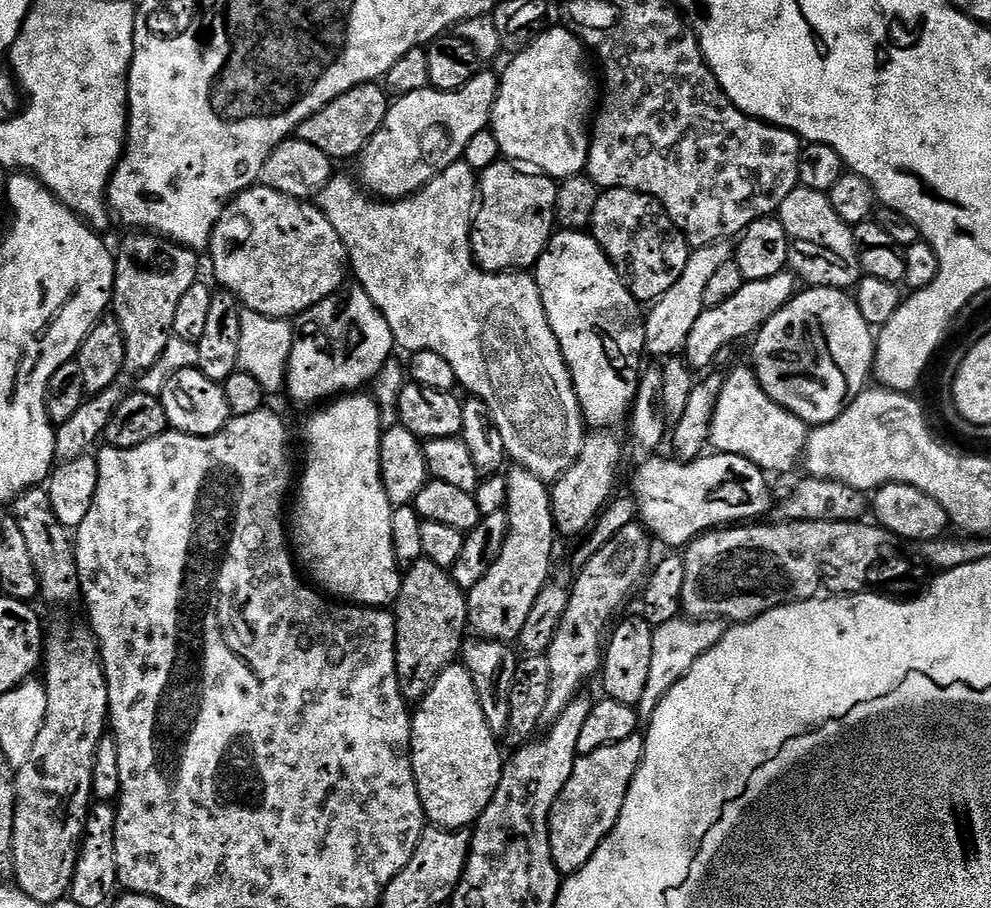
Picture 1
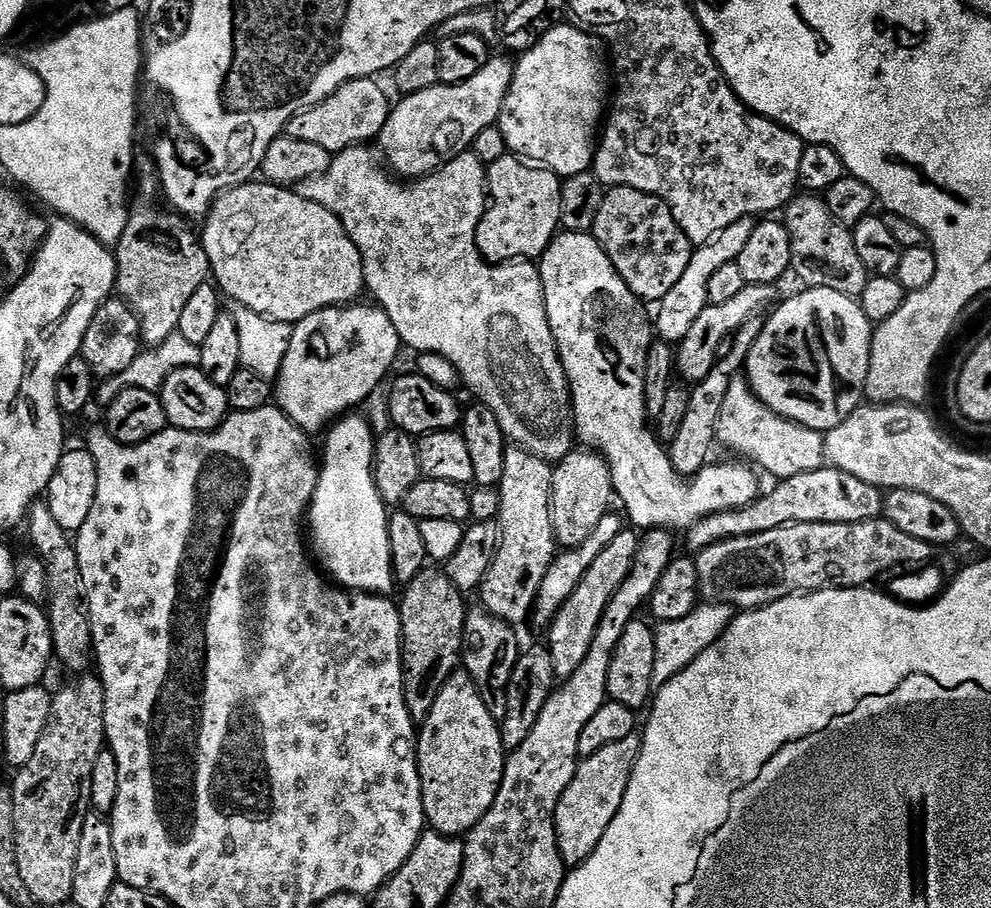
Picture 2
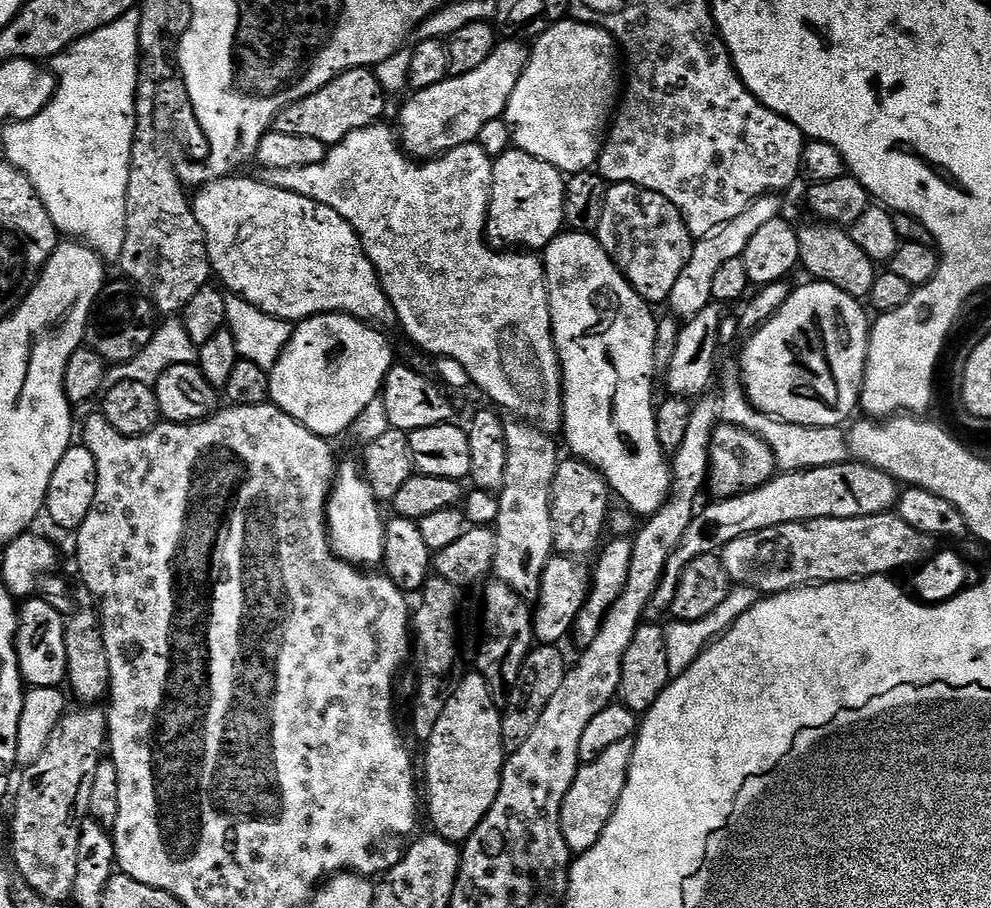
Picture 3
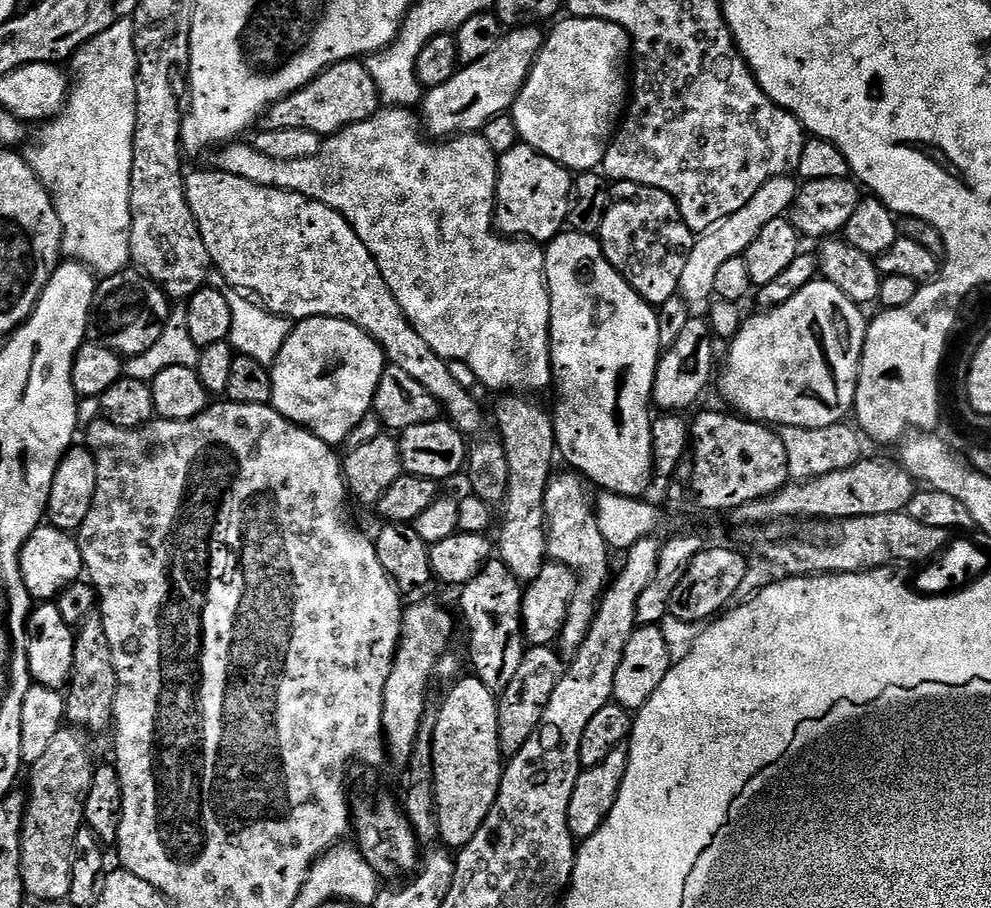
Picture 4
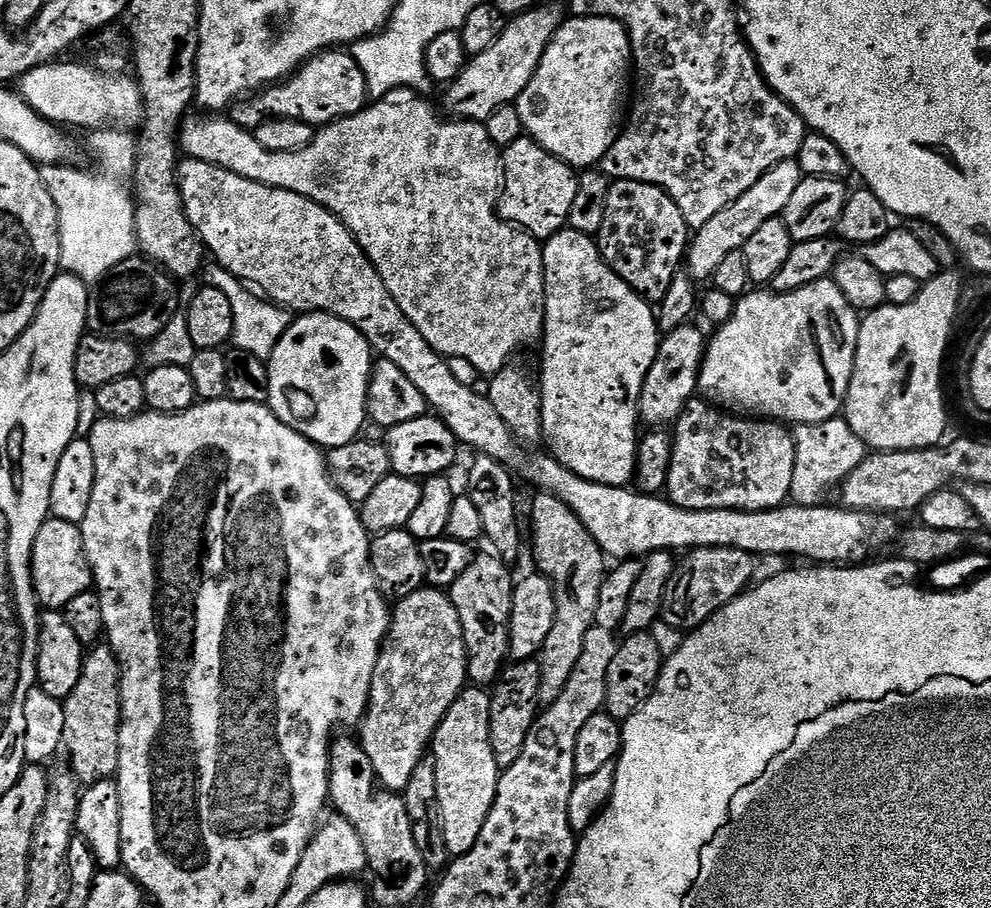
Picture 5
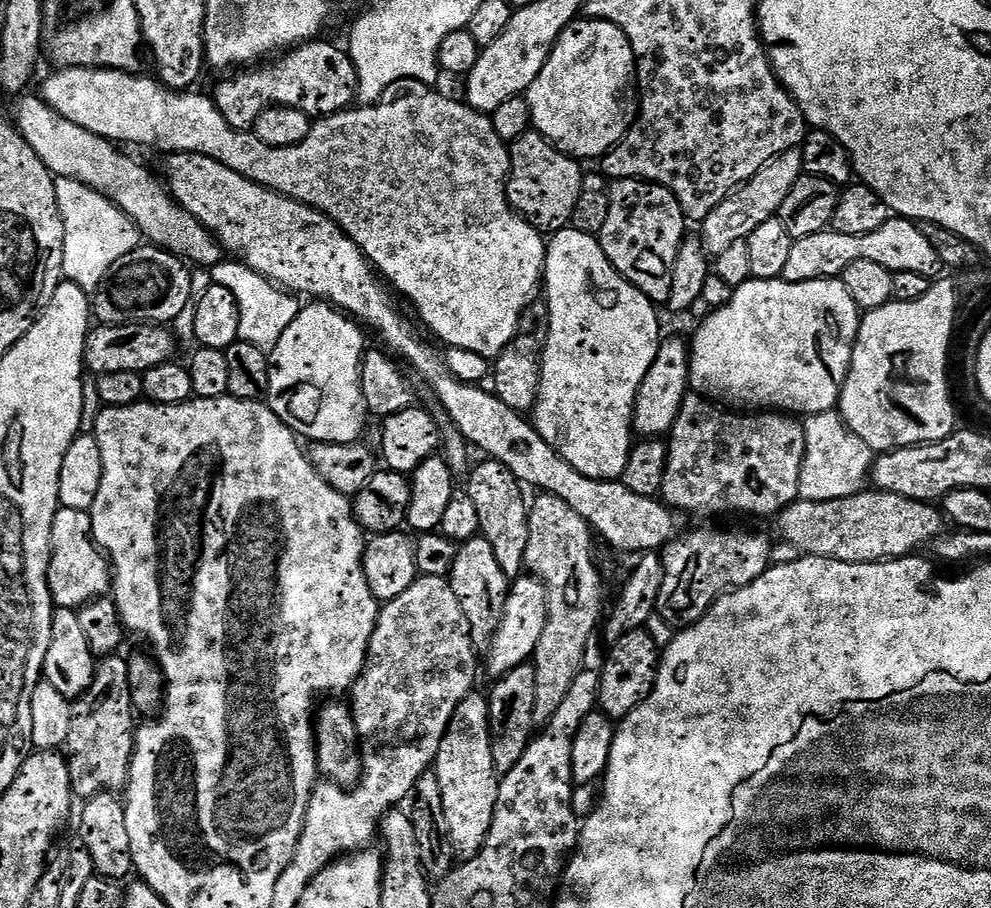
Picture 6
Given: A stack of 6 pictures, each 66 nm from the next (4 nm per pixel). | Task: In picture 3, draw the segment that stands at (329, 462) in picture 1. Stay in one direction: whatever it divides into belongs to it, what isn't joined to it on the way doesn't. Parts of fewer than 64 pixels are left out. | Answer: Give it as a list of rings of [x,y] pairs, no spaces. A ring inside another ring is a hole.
[[[341,463],[332,481],[332,492],[328,495],[328,538],[341,559],[362,566],[383,565],[386,520],[380,517],[379,507],[372,487],[364,479],[361,465]]]

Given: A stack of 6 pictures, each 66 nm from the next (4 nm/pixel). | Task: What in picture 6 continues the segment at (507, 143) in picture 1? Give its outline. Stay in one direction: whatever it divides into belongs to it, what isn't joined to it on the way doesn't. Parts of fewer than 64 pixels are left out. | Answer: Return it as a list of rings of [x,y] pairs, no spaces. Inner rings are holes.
[[[577,18],[556,40],[546,66],[534,78],[526,99],[532,115],[532,128],[567,156],[587,162],[591,156],[602,158],[630,130],[638,115],[636,55],[619,24],[595,18]]]

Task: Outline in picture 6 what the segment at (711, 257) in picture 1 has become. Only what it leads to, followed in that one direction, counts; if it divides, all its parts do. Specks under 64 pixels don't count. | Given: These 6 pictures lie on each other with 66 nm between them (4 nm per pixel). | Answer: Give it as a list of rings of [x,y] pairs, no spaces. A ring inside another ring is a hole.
[[[792,148],[781,156],[775,156],[770,163],[762,166],[762,170],[758,170],[758,174],[754,174],[754,178],[750,178],[742,187],[731,192],[702,222],[702,239],[709,257],[714,258],[722,254],[722,250],[727,250],[734,242],[747,240],[750,234],[754,234],[754,230],[758,230],[758,226],[762,226],[762,222],[773,219],[803,170],[802,154],[799,148]]]

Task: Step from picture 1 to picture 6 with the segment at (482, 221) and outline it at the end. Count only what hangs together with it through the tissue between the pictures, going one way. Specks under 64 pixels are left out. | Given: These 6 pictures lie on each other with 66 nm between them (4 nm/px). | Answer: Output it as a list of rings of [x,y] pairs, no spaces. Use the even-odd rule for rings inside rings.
[[[535,130],[511,141],[510,155],[512,169],[508,172],[508,200],[512,207],[541,233],[551,234],[569,227],[586,175],[585,169],[580,169],[581,161],[561,152]]]

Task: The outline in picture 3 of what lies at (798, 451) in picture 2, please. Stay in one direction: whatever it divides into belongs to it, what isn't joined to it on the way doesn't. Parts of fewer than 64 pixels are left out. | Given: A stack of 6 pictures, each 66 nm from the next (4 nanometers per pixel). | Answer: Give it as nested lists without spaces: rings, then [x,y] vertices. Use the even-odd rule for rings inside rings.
[[[732,370],[725,374],[724,393],[719,393],[718,403],[723,423],[733,424],[747,432],[753,432],[755,436],[761,436],[768,443],[780,472],[805,472],[807,468],[834,466],[845,463],[849,459],[848,438],[843,427],[798,426],[758,411],[744,395],[739,371]]]

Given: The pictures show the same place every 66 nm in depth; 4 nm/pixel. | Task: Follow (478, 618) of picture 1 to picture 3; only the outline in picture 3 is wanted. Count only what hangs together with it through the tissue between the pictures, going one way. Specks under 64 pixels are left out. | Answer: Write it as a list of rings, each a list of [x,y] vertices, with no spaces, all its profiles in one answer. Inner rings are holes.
[[[512,418],[505,423],[506,430],[506,482],[498,493],[500,509],[494,525],[496,533],[496,563],[494,576],[505,584],[512,593],[520,598],[527,592],[535,593],[540,587],[540,579],[548,565],[548,559],[554,554],[552,542],[552,483],[562,453],[556,449],[551,435],[543,428],[527,423],[519,418]]]

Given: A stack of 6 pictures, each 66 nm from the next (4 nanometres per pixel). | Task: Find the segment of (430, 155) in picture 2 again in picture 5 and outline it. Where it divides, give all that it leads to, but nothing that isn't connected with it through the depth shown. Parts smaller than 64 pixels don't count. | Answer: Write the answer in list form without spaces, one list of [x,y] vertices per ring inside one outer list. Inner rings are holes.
[[[544,2],[521,16],[511,17],[505,23],[502,38],[498,38],[490,50],[471,57],[460,77],[447,85],[448,97],[443,107],[448,107],[447,111],[453,117],[487,122],[496,108],[515,102],[522,90],[526,90],[530,78],[534,78],[538,62],[542,62],[542,54],[546,54],[546,46],[550,46],[552,36],[560,29],[565,16],[566,13],[558,5]]]

